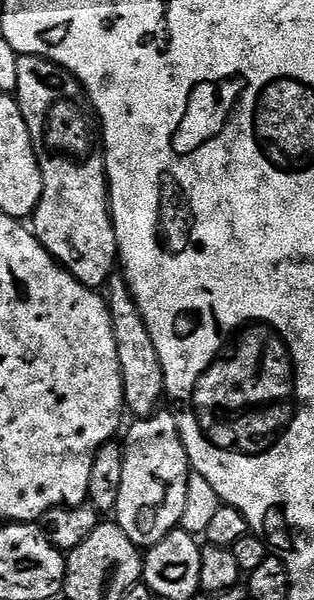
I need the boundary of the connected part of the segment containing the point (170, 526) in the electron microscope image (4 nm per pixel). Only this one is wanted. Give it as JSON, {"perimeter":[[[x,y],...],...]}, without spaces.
{"perimeter":[[[159,411],[133,422],[124,440],[124,475],[120,486],[120,503],[114,513],[116,524],[143,550],[151,549],[164,535],[179,528],[184,515],[184,499],[188,499],[190,460],[178,430],[178,418],[172,412]]]}

